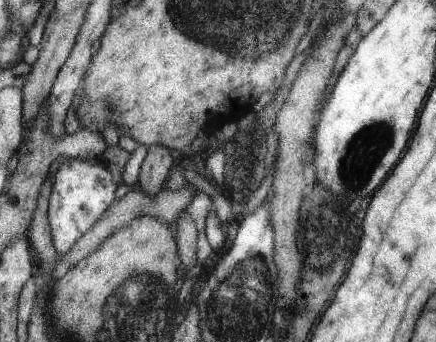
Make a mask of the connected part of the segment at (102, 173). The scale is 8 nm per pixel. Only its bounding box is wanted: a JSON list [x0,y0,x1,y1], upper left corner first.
[48,158,116,256]

